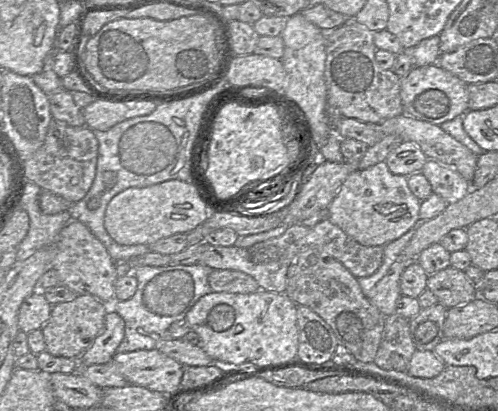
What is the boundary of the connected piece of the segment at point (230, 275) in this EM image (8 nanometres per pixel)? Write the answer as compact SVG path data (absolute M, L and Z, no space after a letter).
M214 269L208 282L214 292L252 294L262 290L252 276L236 270Z

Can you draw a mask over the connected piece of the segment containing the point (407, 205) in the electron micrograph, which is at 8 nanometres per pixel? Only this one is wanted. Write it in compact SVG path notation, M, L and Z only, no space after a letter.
M385 161L351 173L328 207L329 220L364 246L385 246L420 219L421 200L409 189L408 176L393 174Z

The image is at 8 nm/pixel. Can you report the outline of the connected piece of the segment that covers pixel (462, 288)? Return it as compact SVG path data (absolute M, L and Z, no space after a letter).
M449 266L428 276L427 288L445 308L468 303L479 295L465 271Z

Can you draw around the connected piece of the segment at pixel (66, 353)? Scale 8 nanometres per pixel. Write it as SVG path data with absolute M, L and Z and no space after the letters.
M79 295L72 301L52 305L50 318L41 328L46 351L56 357L79 359L104 329L105 317L109 309L110 304L92 295Z

